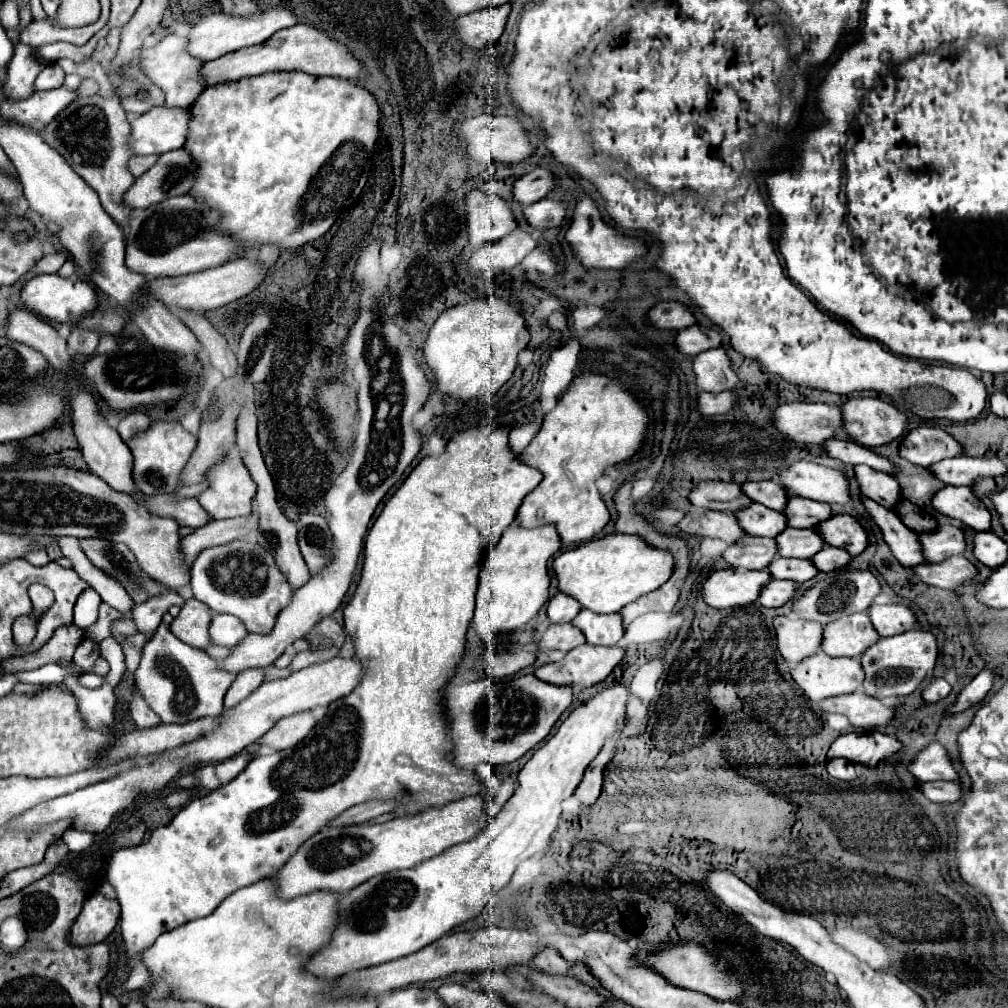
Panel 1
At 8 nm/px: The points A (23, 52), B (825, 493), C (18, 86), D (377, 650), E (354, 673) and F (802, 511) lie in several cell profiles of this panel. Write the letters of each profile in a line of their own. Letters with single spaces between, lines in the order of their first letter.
A C
B
D
E
F

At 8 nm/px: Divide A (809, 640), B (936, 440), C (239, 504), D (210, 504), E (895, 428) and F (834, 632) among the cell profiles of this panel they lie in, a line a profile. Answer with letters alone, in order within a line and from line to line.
A
B
C D
E
F

